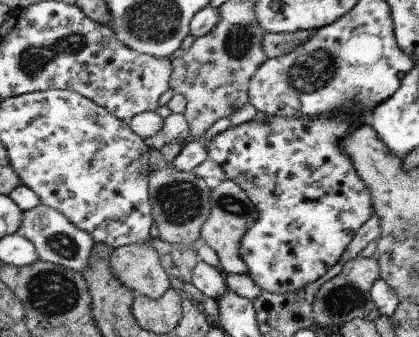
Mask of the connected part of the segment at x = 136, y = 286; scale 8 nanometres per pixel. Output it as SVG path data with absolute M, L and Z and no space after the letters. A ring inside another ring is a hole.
M130 244L112 249L109 270L133 296L157 300L170 287L168 273L161 268L159 256L150 244Z

